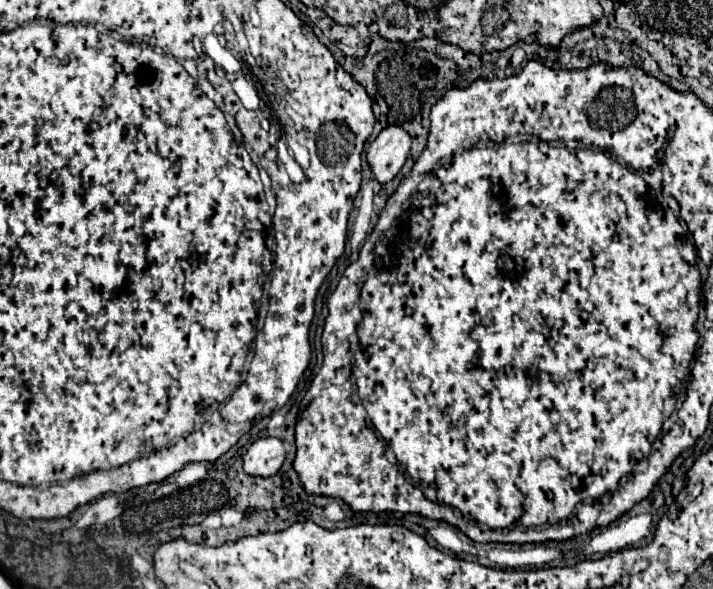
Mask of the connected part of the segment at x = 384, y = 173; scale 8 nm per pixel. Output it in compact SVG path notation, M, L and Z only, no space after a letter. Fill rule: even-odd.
M401 126L383 128L375 142L369 146L367 162L377 178L377 182L385 184L397 176L403 168L411 150L411 136Z

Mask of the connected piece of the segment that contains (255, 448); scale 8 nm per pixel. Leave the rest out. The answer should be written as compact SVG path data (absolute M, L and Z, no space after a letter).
M279 438L255 440L243 456L243 468L249 476L273 476L285 460L285 448Z

